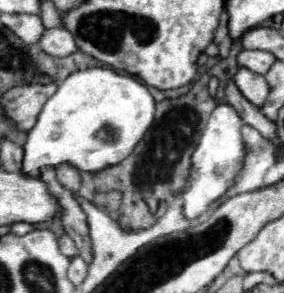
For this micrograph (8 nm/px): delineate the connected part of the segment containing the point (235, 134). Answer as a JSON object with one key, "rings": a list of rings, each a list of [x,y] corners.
{"rings":[[[220,103],[212,111],[208,125],[202,133],[202,139],[192,155],[192,167],[196,169],[198,177],[192,181],[192,187],[182,193],[184,213],[188,219],[202,215],[208,209],[208,205],[212,201],[216,201],[218,197],[222,197],[226,193],[226,189],[234,183],[234,179],[240,175],[240,171],[244,167],[244,155],[246,155],[246,147],[244,147],[242,135],[240,135],[242,125],[244,125],[244,121],[240,119],[240,115],[236,115],[236,109],[228,103]]]}

